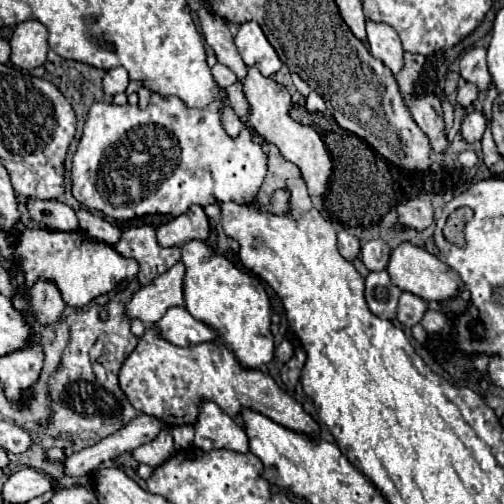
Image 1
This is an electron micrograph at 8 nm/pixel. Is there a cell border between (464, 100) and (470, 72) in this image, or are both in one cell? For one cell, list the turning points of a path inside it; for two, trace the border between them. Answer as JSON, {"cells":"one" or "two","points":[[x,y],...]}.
{"cells":"two","points":[[461,81],[474,84],[478,88],[478,91],[480,93]]}

